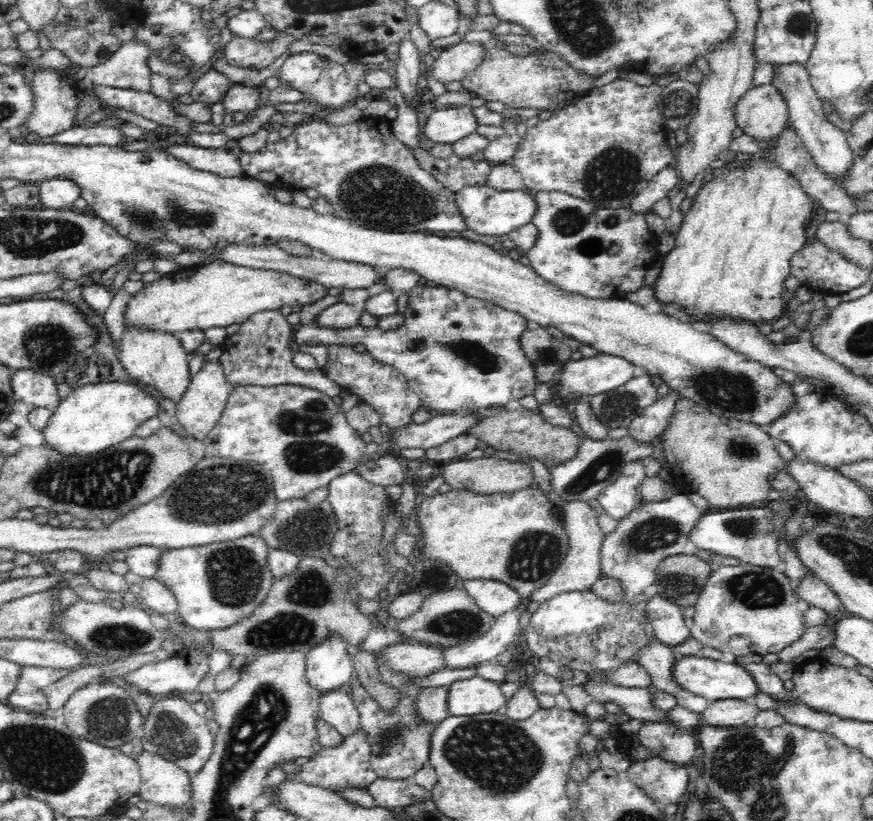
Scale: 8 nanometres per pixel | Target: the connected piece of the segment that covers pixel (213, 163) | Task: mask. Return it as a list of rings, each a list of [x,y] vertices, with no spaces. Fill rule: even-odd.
[[[179,144],[170,146],[166,150],[180,159],[188,161],[192,168],[204,172],[213,172],[224,178],[242,177],[245,174],[242,161],[236,151]]]

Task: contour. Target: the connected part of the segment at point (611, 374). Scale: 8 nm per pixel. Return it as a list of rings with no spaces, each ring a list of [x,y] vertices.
[[[593,352],[588,358],[574,356],[566,361],[559,384],[553,389],[561,398],[574,398],[578,393],[592,396],[626,384],[634,378],[636,364],[623,356]]]

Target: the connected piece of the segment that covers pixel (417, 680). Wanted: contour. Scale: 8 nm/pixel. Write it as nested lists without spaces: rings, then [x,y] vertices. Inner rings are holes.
[[[376,649],[372,652],[373,672],[368,679],[377,686],[391,688],[395,695],[395,703],[386,708],[379,703],[370,684],[364,683],[362,677],[354,671],[348,681],[346,693],[350,702],[359,712],[359,730],[365,736],[370,752],[371,767],[377,778],[392,778],[394,780],[411,779],[424,766],[429,764],[437,724],[420,714],[418,706],[420,696],[428,686],[424,686],[424,676],[404,671],[394,667],[387,660],[386,649]]]

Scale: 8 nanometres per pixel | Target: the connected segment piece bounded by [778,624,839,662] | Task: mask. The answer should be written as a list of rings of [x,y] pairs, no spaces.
[[[830,624],[808,625],[804,636],[778,654],[780,662],[791,662],[806,650],[834,648],[838,640],[838,627]]]

